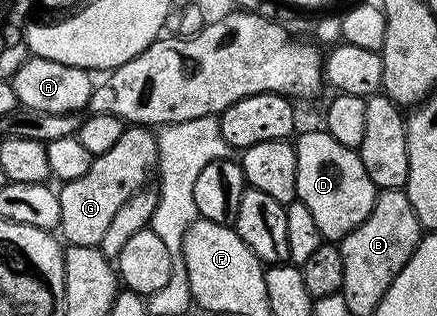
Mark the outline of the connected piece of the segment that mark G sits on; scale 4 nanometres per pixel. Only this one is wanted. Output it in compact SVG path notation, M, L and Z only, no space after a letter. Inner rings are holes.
M143 125L125 128L122 139L118 139L118 143L110 147L110 151L92 158L90 171L86 171L82 179L65 181L59 186L62 207L59 232L68 245L99 246L118 207L122 207L122 203L145 188L147 181L144 180L157 164L156 138L157 134Z

